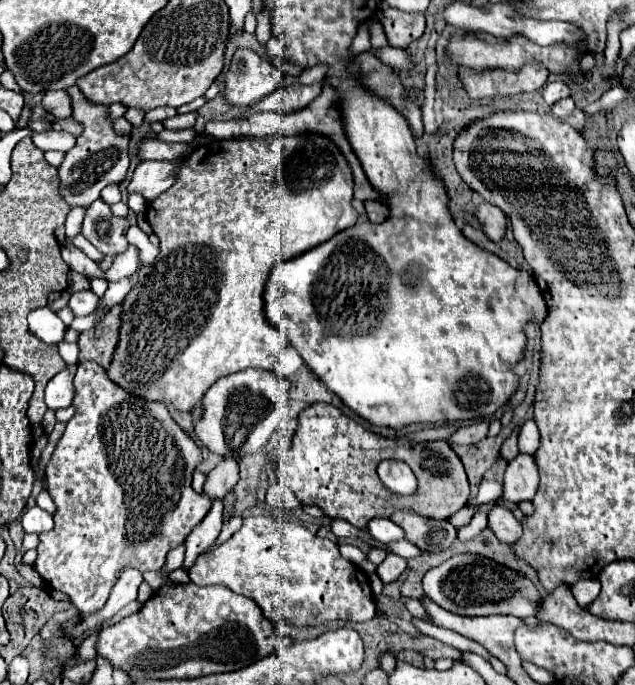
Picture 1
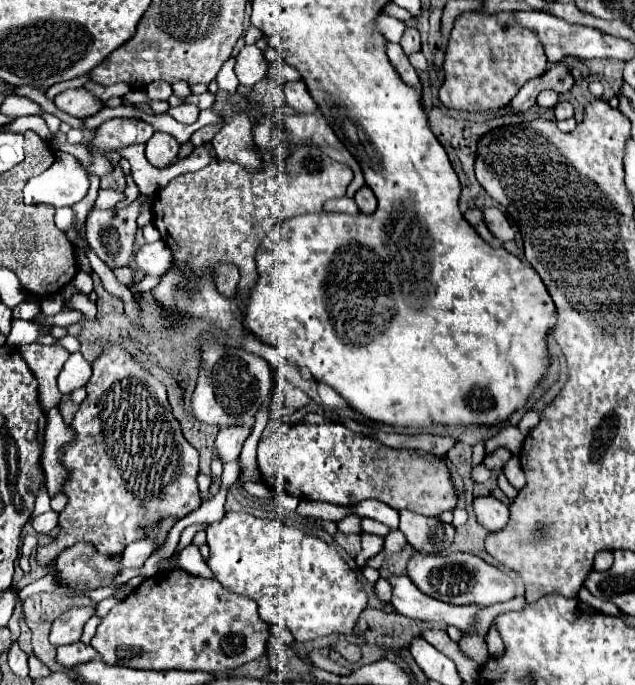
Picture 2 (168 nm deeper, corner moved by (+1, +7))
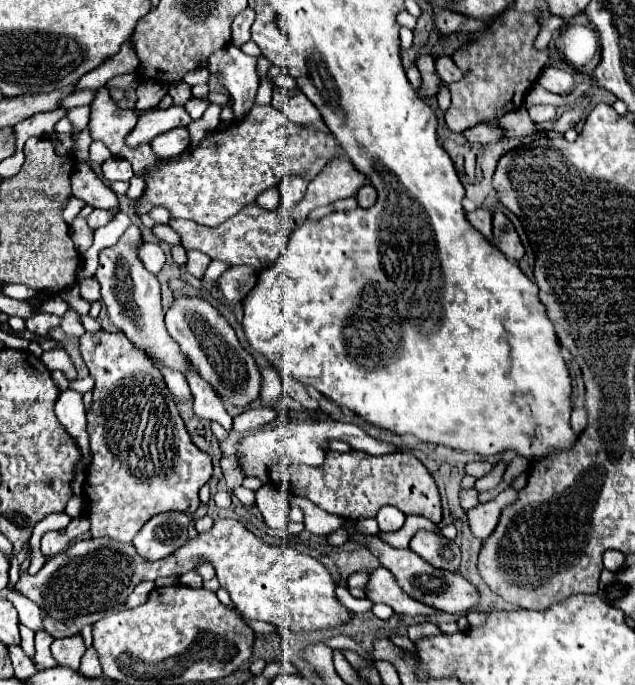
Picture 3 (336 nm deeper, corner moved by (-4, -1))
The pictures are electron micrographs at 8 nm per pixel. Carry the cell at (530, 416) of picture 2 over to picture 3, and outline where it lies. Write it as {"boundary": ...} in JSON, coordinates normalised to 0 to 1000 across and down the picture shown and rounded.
{"boundary":[[[901,599],[901,610],[898,610],[898,619],[901,619],[901,628],[907,634],[913,634],[923,622],[923,601],[920,599]]]}

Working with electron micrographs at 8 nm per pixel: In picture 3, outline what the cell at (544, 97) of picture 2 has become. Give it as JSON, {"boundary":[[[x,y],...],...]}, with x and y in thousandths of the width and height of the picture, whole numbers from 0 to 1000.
{"boundary":[[[850,152],[850,155],[831,158],[831,164],[835,164],[835,172],[841,178],[863,178],[863,175],[876,172],[876,155],[857,155],[857,152]]]}

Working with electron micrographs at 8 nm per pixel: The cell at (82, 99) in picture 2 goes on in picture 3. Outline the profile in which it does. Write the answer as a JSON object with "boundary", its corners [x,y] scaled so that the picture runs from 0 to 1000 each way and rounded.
{"boundary":[[[167,128],[151,131],[151,140],[142,149],[139,181],[145,204],[164,207],[180,228],[205,234],[211,251],[236,251],[230,257],[227,289],[217,298],[217,312],[230,312],[239,301],[258,301],[274,318],[306,321],[321,330],[350,327],[381,301],[400,295],[413,277],[444,269],[450,257],[476,254],[491,263],[510,239],[535,222],[526,199],[494,184],[463,181],[450,175],[447,164],[422,152],[413,158],[397,158],[397,169],[384,169],[359,187],[337,190],[293,231],[252,239],[233,210],[220,216],[202,216],[195,210],[195,199],[211,187],[214,175],[217,172],[208,161],[192,161],[183,155]]]}

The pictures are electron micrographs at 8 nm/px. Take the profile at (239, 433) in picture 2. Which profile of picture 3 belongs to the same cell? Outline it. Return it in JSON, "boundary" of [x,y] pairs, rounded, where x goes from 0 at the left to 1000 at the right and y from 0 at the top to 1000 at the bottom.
{"boundary":[[[394,596],[381,604],[375,604],[369,610],[369,619],[365,619],[365,628],[369,631],[397,631],[397,628],[409,628],[413,622],[425,619],[431,610],[435,610],[435,599],[425,599],[425,596]]]}

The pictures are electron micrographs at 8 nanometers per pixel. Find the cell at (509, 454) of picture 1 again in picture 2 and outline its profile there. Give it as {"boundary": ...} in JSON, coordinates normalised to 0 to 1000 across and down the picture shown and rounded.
{"boundary":[[[786,654],[786,657],[780,657],[776,663],[770,663],[770,666],[761,672],[761,677],[764,677],[770,686],[789,686],[789,683],[798,677],[802,669],[805,669],[805,660],[802,660],[798,654]]]}

